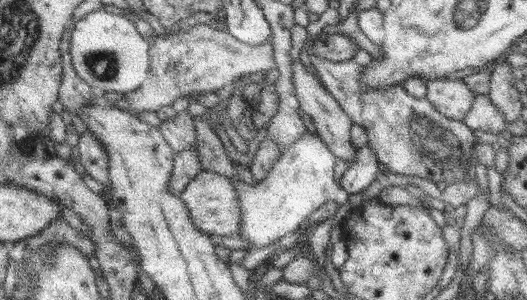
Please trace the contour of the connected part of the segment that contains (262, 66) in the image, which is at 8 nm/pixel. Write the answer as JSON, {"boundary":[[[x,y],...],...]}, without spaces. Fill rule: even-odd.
{"boundary":[[[197,25],[190,30],[159,36],[152,47],[152,57],[153,69],[165,89],[159,91],[151,85],[127,95],[125,99],[131,105],[129,113],[137,117],[143,111],[157,113],[163,106],[171,107],[177,99],[193,97],[193,93],[197,97],[208,92],[229,90],[244,76],[278,69],[273,40],[265,45],[249,45],[235,38],[228,29],[209,25]]]}

